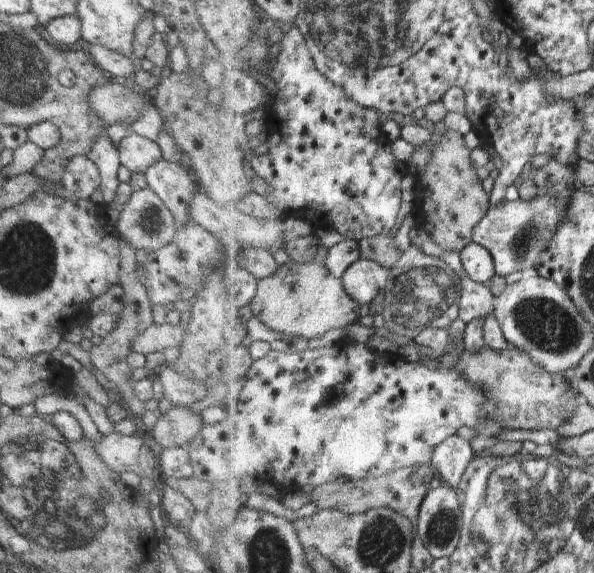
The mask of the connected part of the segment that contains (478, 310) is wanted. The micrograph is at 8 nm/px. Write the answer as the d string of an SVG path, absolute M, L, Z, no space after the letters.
M469 275L462 278L462 295L459 304L461 305L460 318L469 324L475 319L488 319L495 313L495 302L497 297L492 293L490 285L477 282Z

